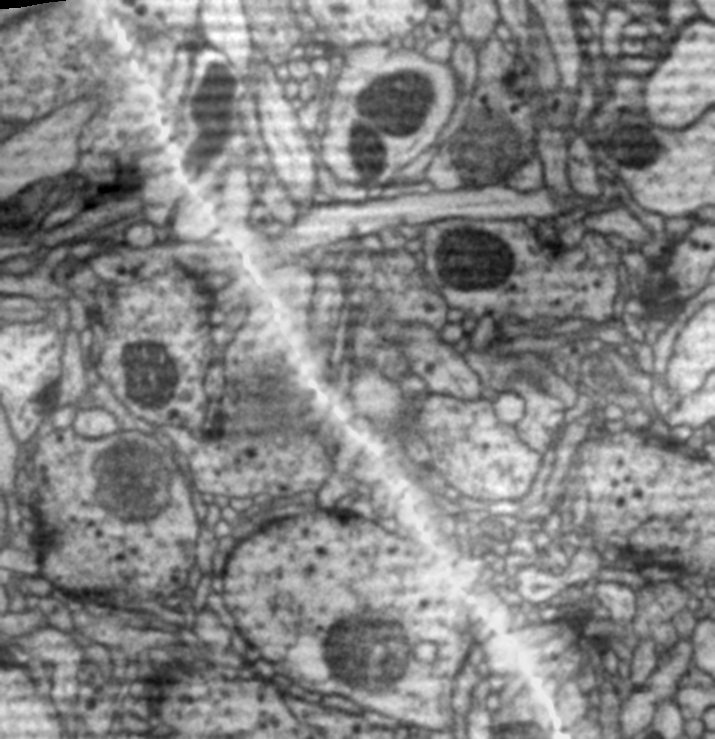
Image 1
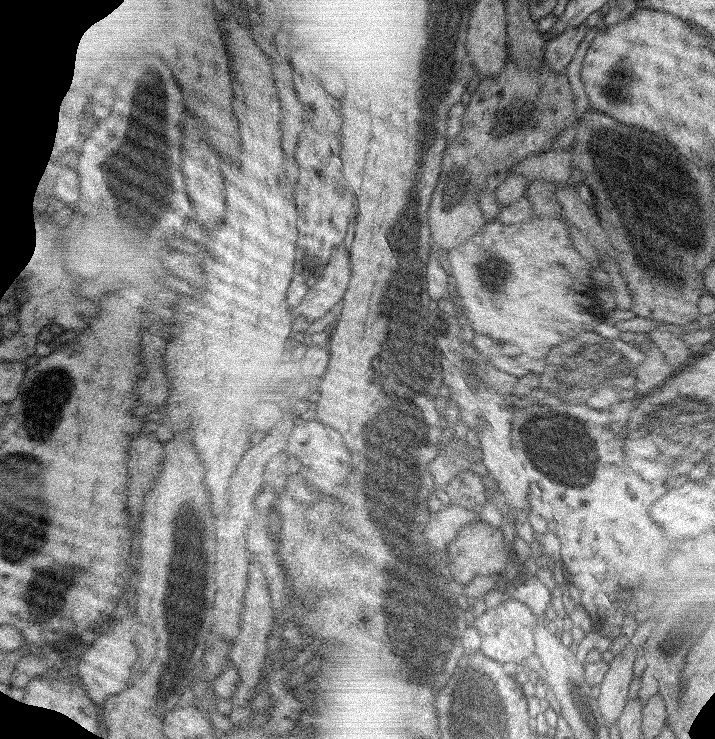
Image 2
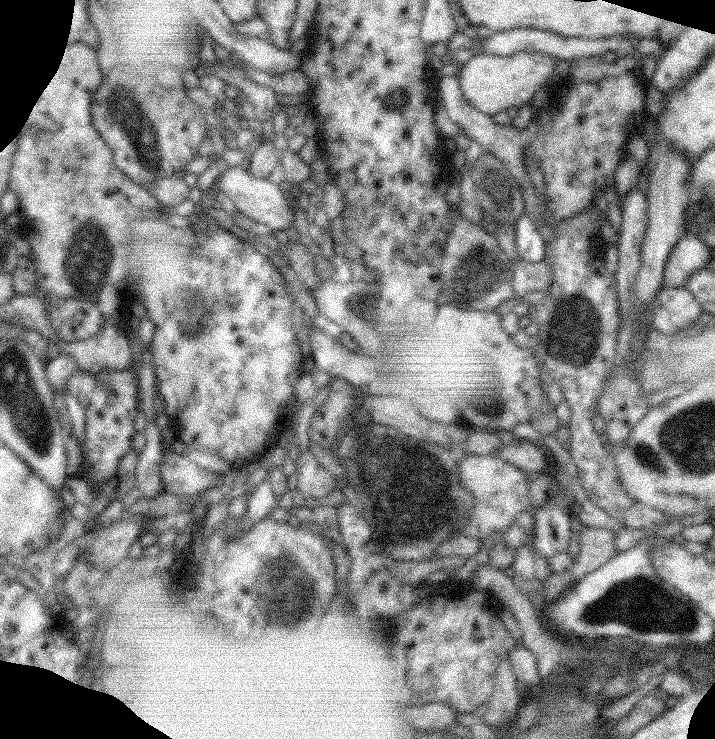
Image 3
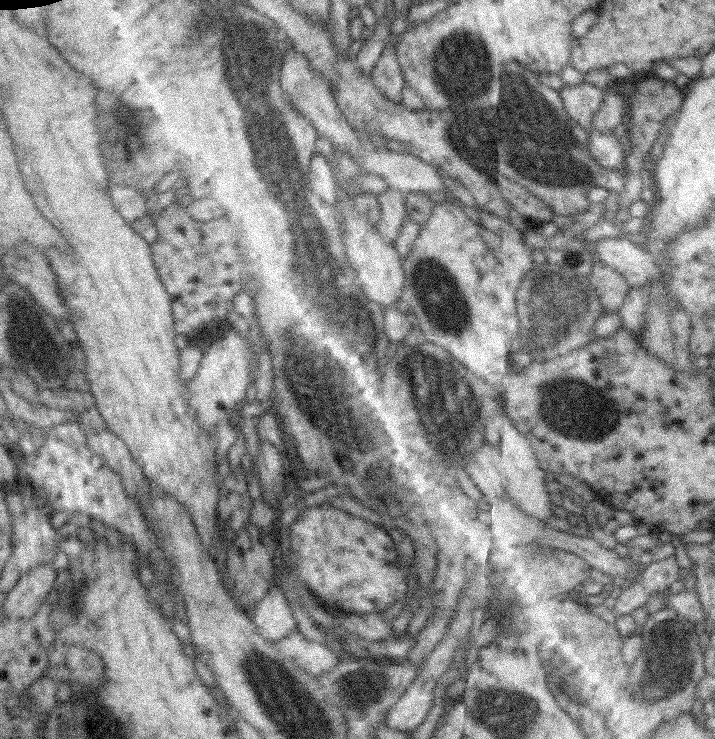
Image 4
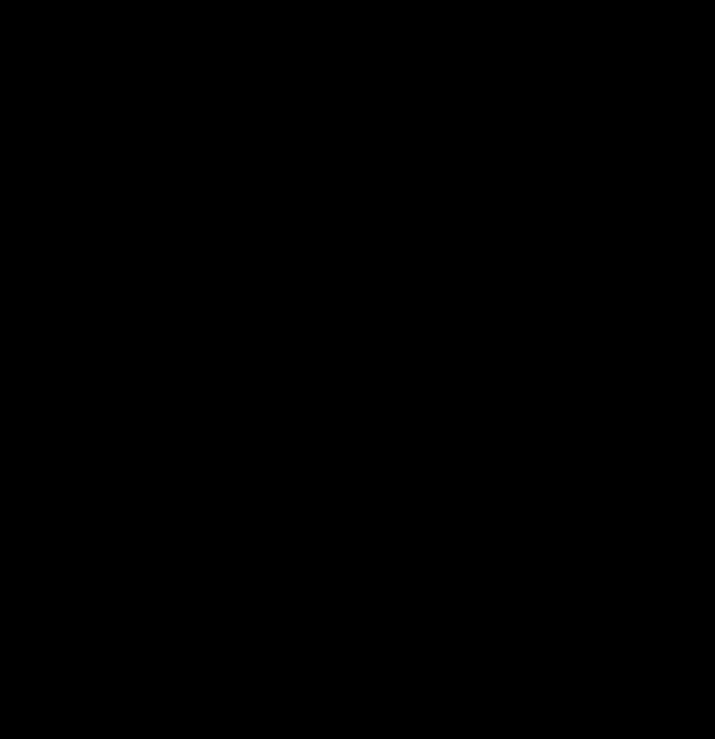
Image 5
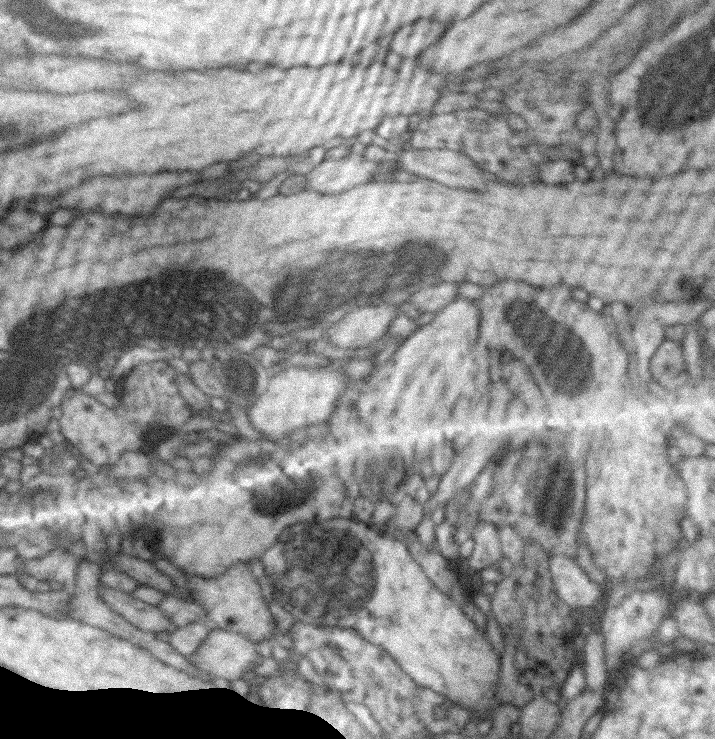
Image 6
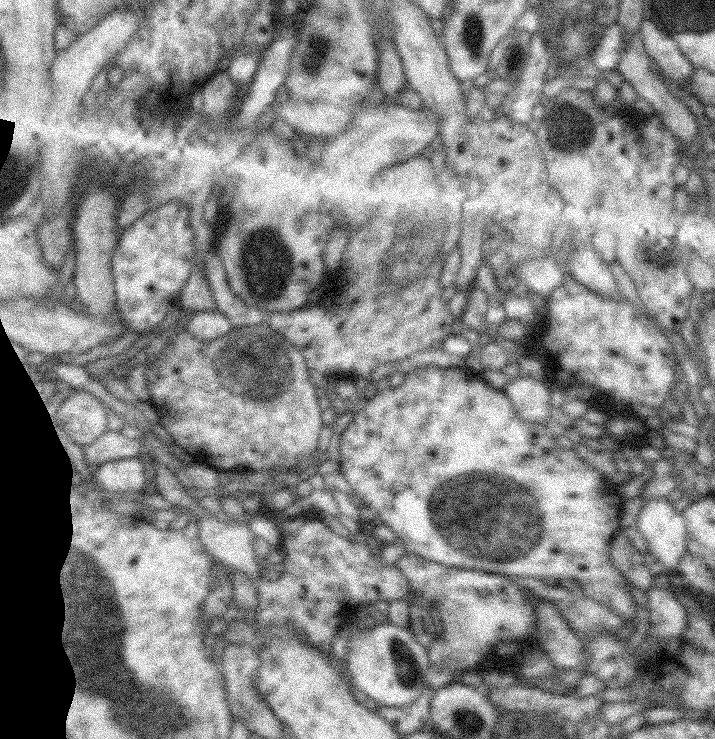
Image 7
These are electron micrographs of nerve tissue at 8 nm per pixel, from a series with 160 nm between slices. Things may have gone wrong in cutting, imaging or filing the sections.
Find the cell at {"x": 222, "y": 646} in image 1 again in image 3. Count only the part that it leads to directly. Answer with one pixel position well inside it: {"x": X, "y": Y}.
{"x": 178, "y": 472}

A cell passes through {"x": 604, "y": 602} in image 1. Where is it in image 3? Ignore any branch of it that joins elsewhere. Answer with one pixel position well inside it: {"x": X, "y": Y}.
{"x": 259, "y": 54}

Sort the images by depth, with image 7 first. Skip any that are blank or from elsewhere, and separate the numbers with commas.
7, 1, 3, 4, 2, 6

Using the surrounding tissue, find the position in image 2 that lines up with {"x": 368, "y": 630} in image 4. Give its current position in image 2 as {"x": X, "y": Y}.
{"x": 291, "y": 510}

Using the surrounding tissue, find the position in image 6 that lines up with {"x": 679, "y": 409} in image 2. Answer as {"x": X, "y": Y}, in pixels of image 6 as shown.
{"x": 354, "y": 570}

